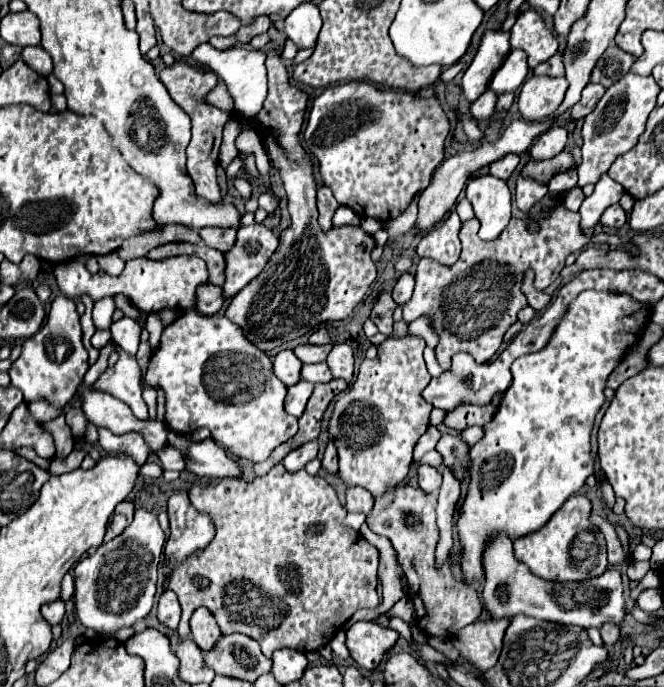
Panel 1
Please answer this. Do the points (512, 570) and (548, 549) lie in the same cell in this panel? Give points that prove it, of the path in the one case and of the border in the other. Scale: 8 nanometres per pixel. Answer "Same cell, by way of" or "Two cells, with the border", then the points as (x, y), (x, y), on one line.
Two cells, with the border (513, 539), (513, 547), (517, 559), (527, 564), (534, 574), (544, 577), (544, 580), (558, 582), (589, 580), (590, 578), (601, 576), (607, 570)

